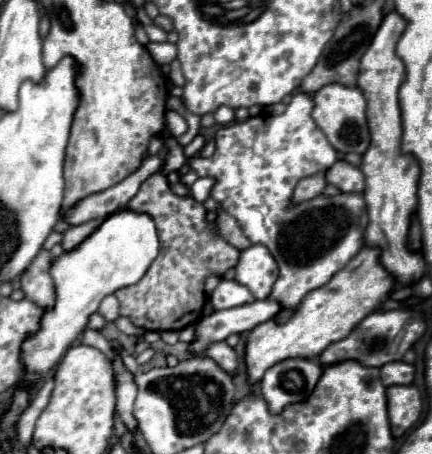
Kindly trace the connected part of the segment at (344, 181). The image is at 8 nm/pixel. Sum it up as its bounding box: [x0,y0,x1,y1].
[326,160,364,192]

